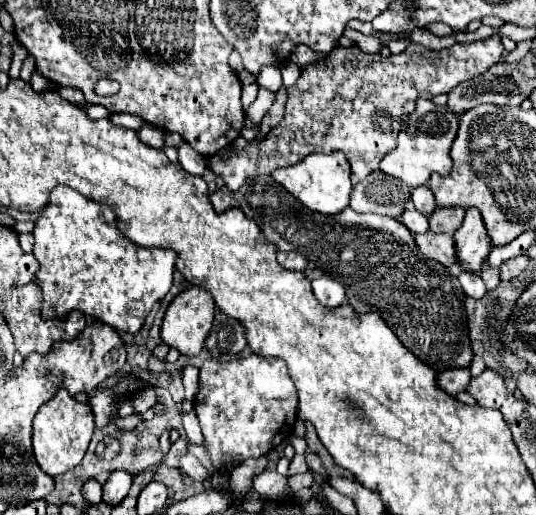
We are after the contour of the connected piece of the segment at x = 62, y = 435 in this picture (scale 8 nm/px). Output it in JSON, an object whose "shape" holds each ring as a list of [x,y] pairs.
{"shape":[[[59,390],[47,404],[43,404],[33,420],[33,452],[41,470],[49,476],[59,476],[73,470],[85,456],[87,446],[91,442],[95,430],[93,412],[87,404],[77,402],[67,394],[67,390]]]}

